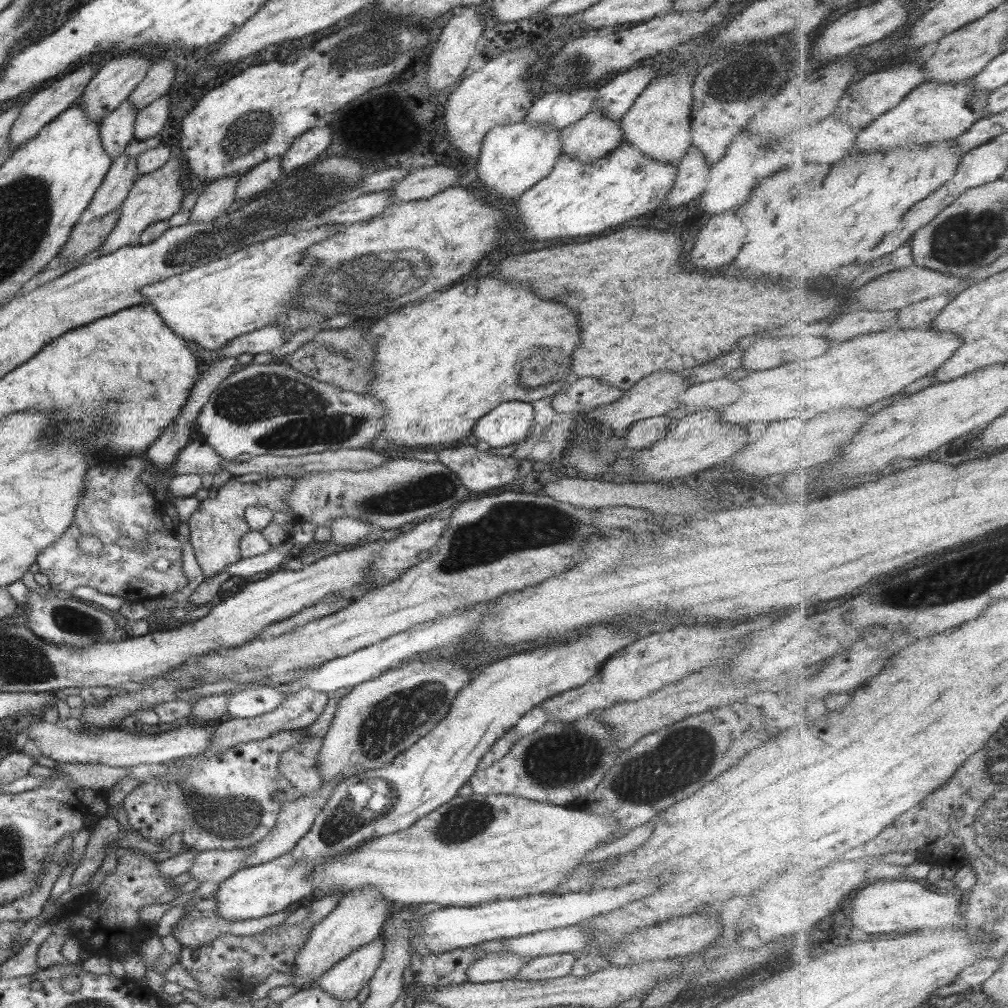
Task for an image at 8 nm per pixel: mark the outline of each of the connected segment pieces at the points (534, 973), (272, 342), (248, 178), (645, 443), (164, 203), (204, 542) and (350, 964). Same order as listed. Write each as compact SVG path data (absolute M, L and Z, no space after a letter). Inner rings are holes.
M572 953L539 956L527 960L514 976L517 980L538 981L568 976L576 958Z
M265 326L259 328L258 330L249 332L242 336L234 337L231 342L227 343L227 345L218 348L213 352L214 357L237 357L239 354L261 354L261 352L270 352L270 350L279 348L286 340L283 340L281 336L281 327L280 326Z
M273 156L242 174L235 186L234 200L252 198L253 194L263 192L282 172L281 161L282 156Z
M665 416L646 418L634 422L625 433L624 439L628 449L641 450L649 448L655 441L664 437L673 419Z
M170 157L169 160L161 168L156 168L153 172L145 175L139 175L129 189L125 201L119 208L119 219L115 222L115 227L111 229L111 233L107 234L107 239L103 241L103 249L100 255L111 254L118 248L129 245L136 245L139 234L152 224L159 220L167 221L173 214L179 211L181 201L185 196L181 190L181 182L179 178L183 176L184 164L182 159Z
M288 475L265 478L255 483L243 484L237 480L227 480L216 490L214 498L201 499L197 508L188 516L186 522L189 529L189 542L192 546L194 557L202 570L204 578L209 578L224 570L228 564L233 564L240 559L240 538L251 529L245 522L243 510L247 506L265 506L271 511L271 521L260 530L263 538L270 546L287 542L289 528L297 521L292 510L284 501L291 492L295 479Z
M379 937L357 948L343 960L335 962L327 972L322 972L315 980L317 987L344 1001L354 999L381 963L383 946Z

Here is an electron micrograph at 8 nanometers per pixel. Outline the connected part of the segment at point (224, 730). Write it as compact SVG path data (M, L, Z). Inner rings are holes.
M301 688L299 692L293 692L291 696L285 696L283 702L275 710L271 710L271 712L261 714L257 717L222 719L221 724L215 726L213 730L209 747L199 756L209 758L209 756L213 756L217 752L224 752L225 749L231 748L235 744L245 744L253 740L265 739L281 731L293 731L295 729L306 728L317 720L321 711L323 711L323 707L325 707L327 697L329 695L325 692L315 692L315 690L309 690L309 688Z

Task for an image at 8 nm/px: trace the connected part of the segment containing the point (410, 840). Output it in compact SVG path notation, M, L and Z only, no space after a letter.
M454 795L428 816L419 818L412 827L364 841L332 856L332 860L325 860L308 879L314 886L314 897L329 896L336 891L341 897L365 886L374 888L397 906L470 907L485 901L551 892L570 876L589 851L603 845L614 834L613 830L615 820L611 816L595 816L517 795Z

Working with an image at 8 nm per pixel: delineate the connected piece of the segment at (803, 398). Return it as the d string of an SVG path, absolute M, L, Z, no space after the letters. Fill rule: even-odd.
M897 327L831 344L825 356L799 360L765 372L753 372L736 383L745 390L733 404L719 408L718 415L729 424L753 426L757 422L785 418L815 418L833 408L866 408L899 394L915 380L937 371L962 347L954 334L936 332L933 328L904 330Z

